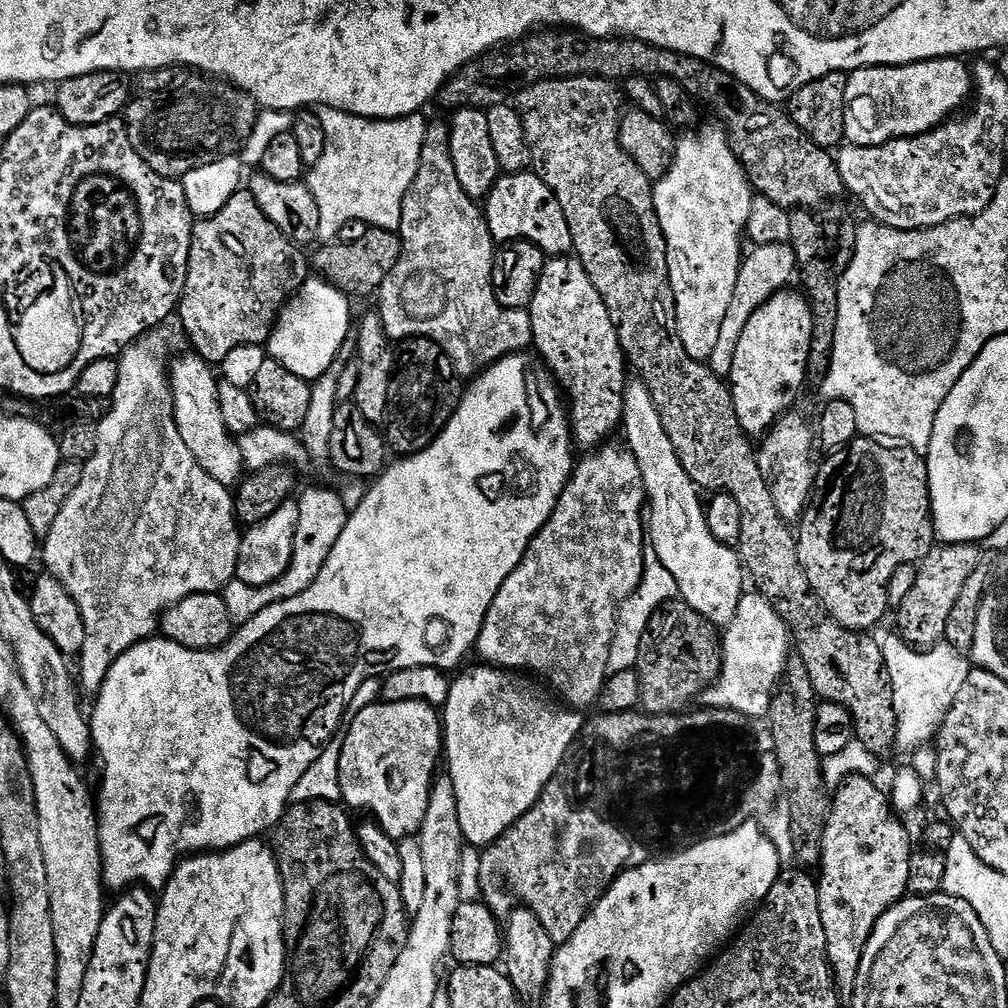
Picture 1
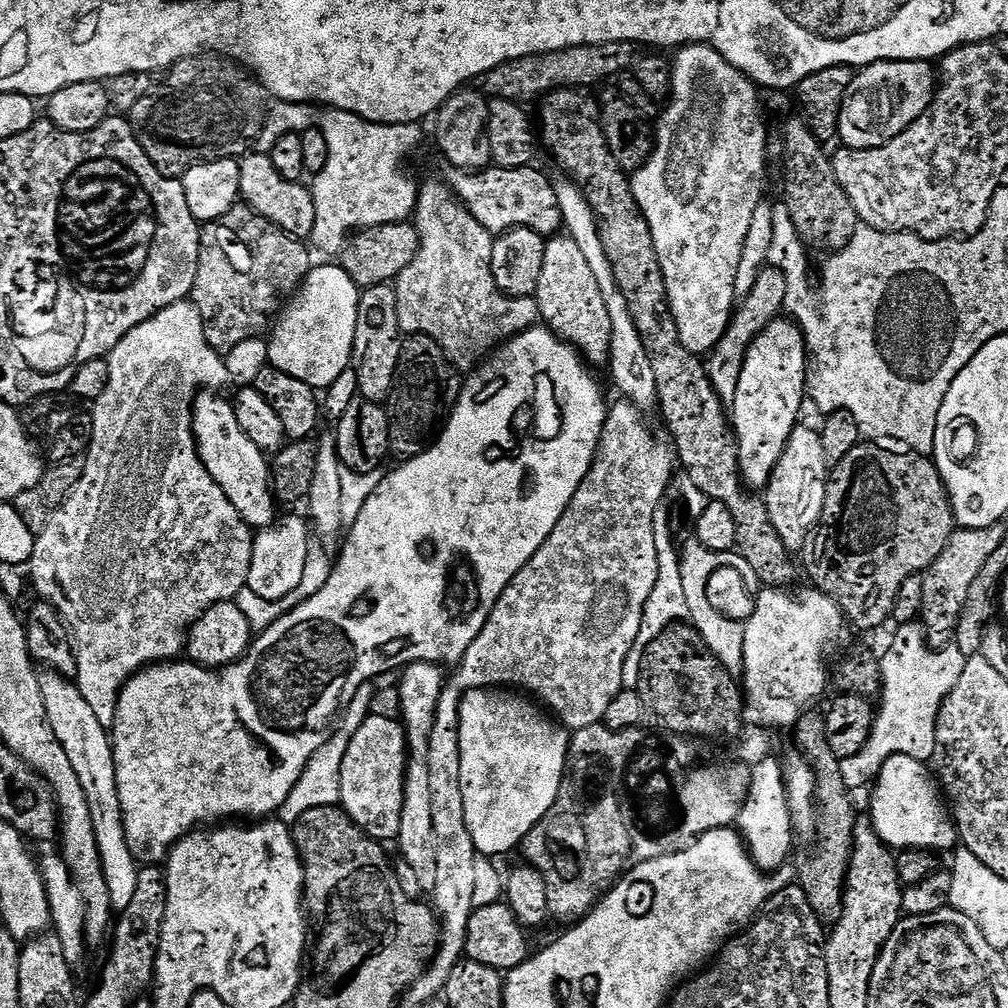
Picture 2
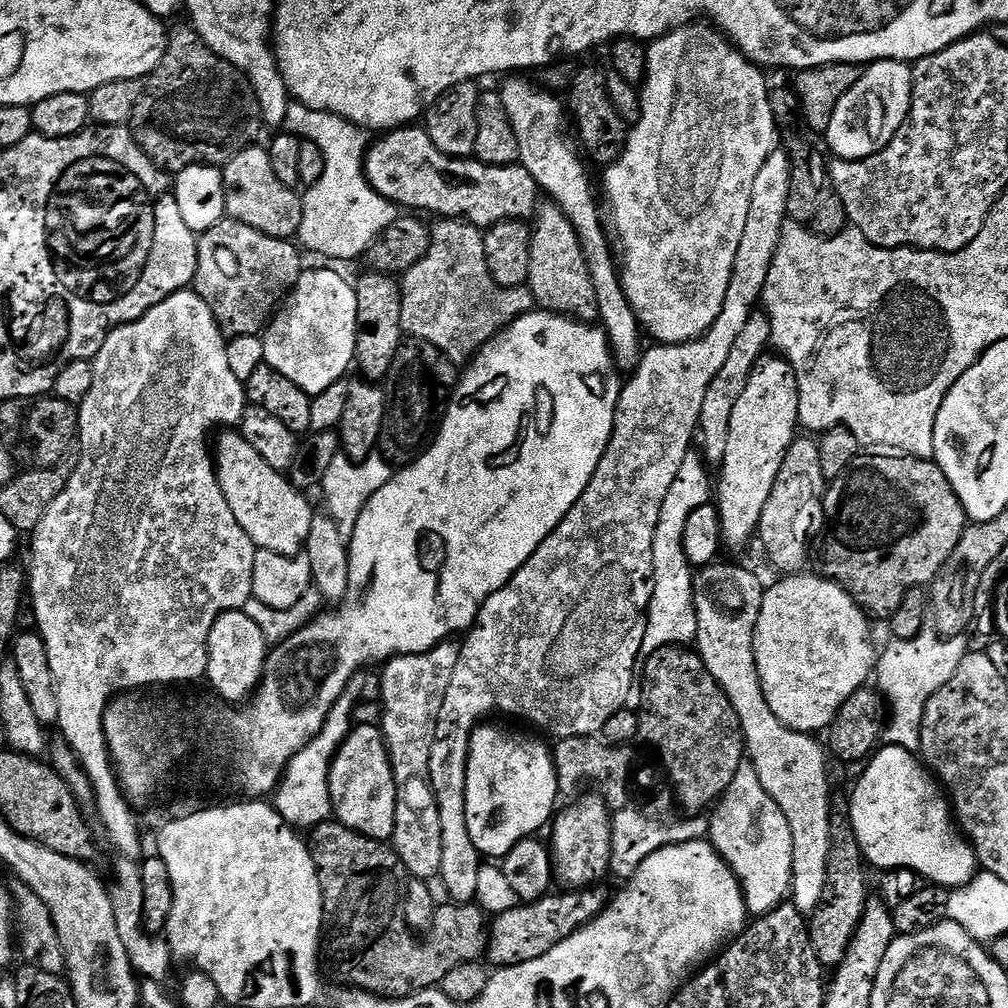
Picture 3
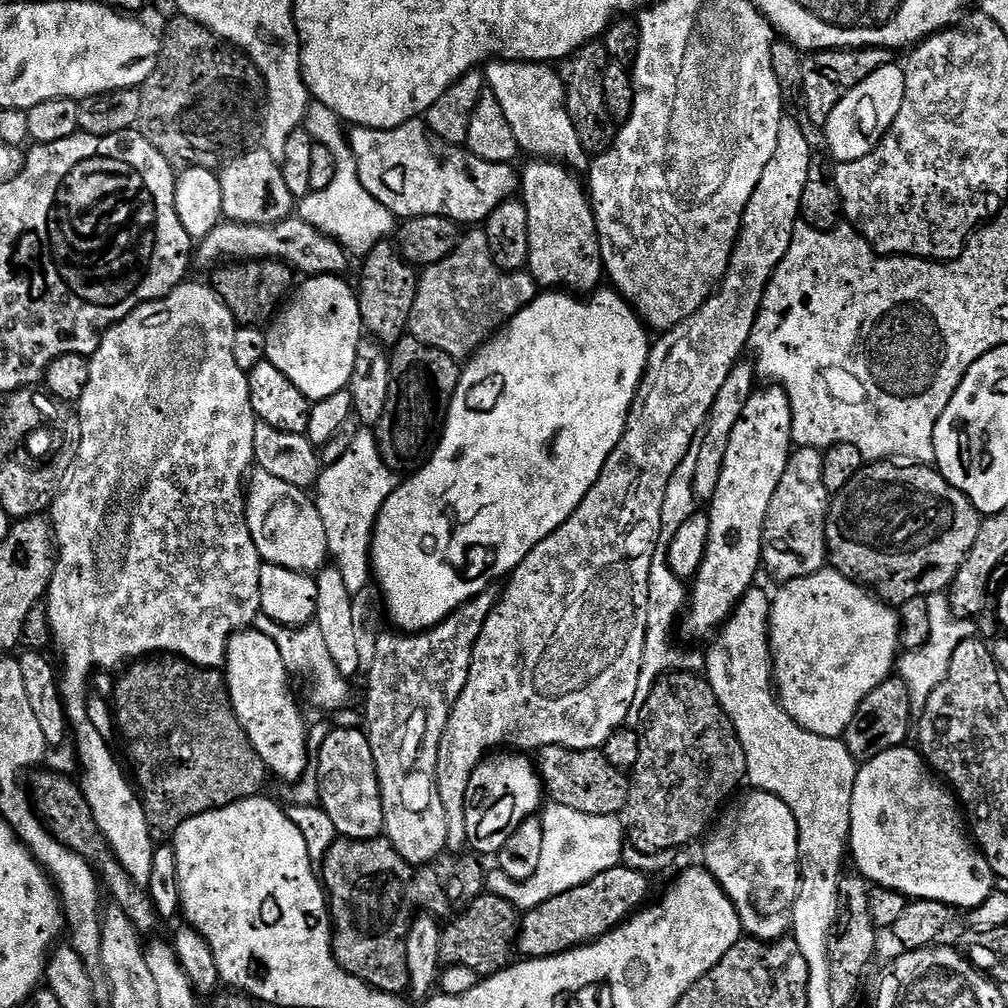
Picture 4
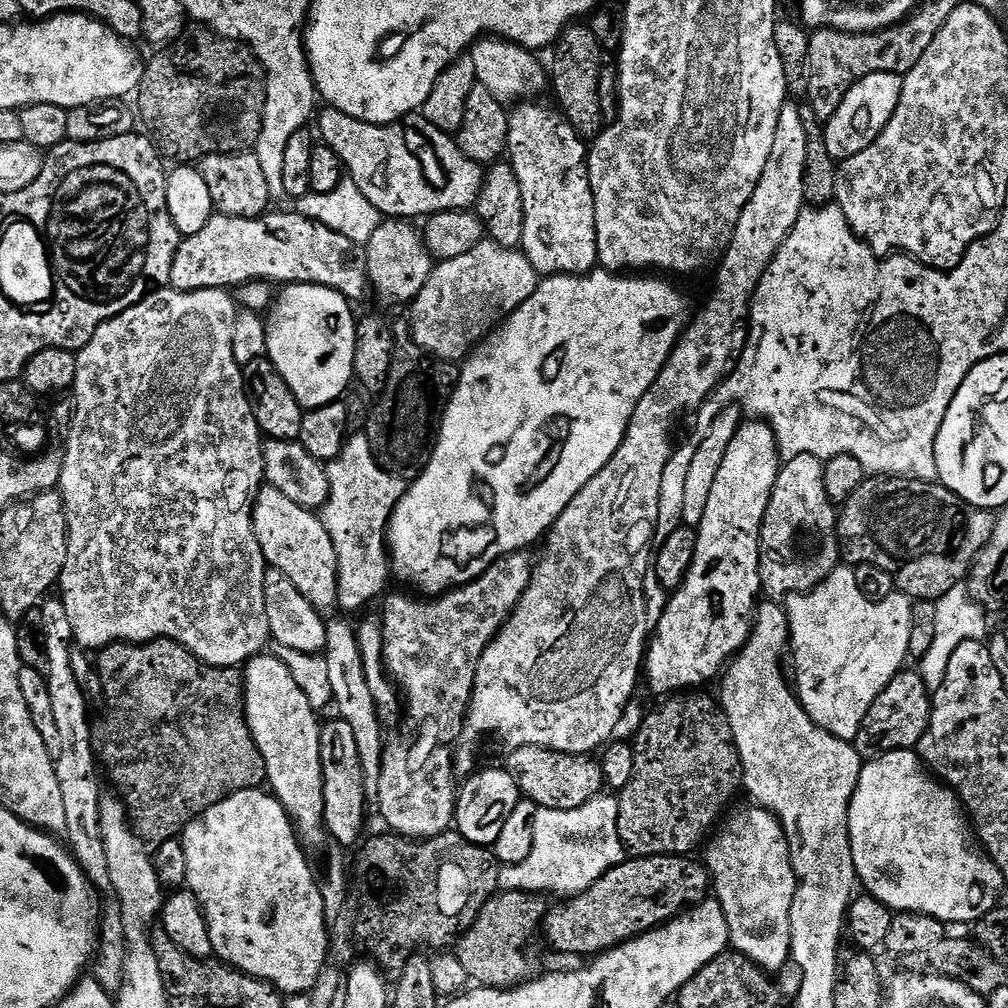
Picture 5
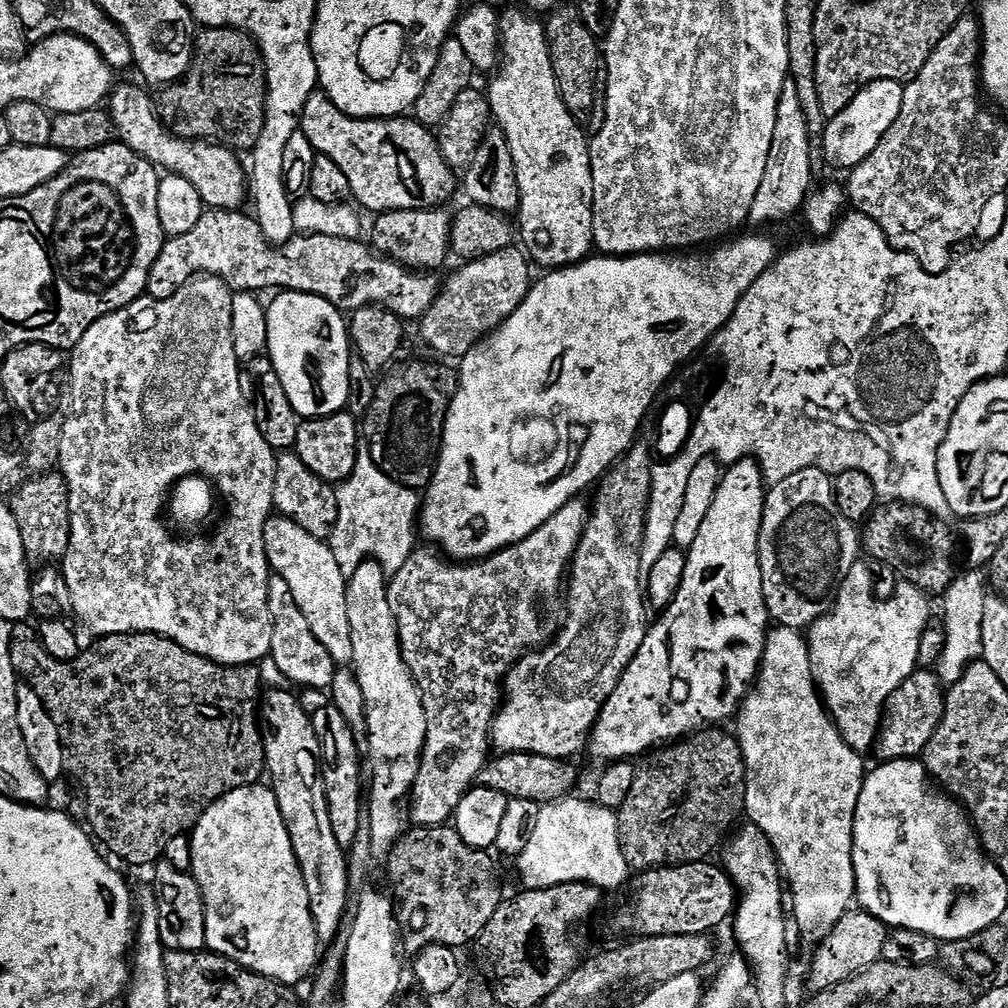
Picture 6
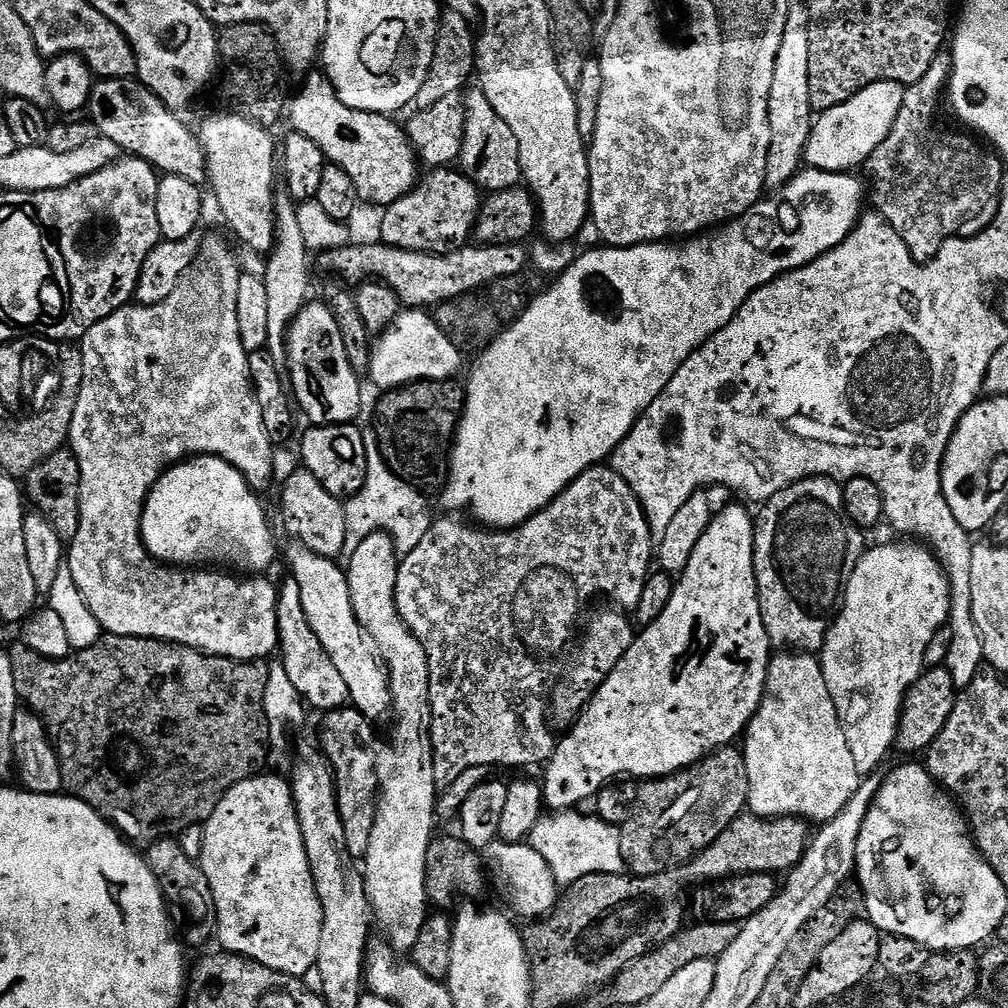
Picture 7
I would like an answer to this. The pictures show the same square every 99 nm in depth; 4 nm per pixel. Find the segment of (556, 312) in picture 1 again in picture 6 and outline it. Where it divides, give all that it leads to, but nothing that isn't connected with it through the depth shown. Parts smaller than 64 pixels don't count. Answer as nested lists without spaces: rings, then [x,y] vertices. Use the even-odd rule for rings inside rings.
[[[527,11],[508,12],[499,17],[502,59],[498,64],[500,76],[491,77],[492,85],[486,88],[488,104],[501,132],[508,137],[508,145],[514,154],[514,166],[518,174],[520,211],[518,213],[518,236],[524,239],[527,255],[544,270],[570,268],[581,260],[589,259],[593,251],[592,242],[592,150],[589,137],[580,129],[581,121],[572,111],[560,93],[560,83],[552,68],[552,55],[548,45],[545,25]]]

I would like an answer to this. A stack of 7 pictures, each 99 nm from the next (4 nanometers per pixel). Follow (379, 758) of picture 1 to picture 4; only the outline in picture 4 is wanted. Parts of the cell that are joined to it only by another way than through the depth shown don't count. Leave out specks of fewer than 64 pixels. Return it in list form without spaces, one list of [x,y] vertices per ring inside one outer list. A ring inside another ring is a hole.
[[[338,727],[331,729],[332,733],[320,744],[320,757],[316,760],[314,775],[320,787],[319,807],[324,808],[328,820],[337,828],[339,835],[345,840],[374,840],[384,830],[384,793],[378,774],[376,759],[367,735],[361,729],[351,728],[342,730]]]

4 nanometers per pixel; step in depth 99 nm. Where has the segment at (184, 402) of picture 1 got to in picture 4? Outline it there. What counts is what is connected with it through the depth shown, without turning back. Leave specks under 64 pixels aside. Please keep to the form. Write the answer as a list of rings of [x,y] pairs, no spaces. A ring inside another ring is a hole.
[[[253,471],[246,484],[244,513],[263,563],[307,574],[319,573],[329,563],[326,526],[322,526],[315,499],[305,489],[290,486],[274,474]]]

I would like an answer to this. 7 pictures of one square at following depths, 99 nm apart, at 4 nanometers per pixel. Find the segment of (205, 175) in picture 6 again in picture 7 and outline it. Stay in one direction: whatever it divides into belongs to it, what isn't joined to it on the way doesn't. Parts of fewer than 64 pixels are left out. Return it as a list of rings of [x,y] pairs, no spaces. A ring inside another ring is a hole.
[[[136,78],[122,80],[101,79],[93,87],[90,101],[91,123],[101,136],[110,138],[125,153],[139,156],[152,165],[157,173],[177,176],[195,181],[206,172],[204,147],[195,131],[180,121],[177,113],[171,112],[146,85]]]

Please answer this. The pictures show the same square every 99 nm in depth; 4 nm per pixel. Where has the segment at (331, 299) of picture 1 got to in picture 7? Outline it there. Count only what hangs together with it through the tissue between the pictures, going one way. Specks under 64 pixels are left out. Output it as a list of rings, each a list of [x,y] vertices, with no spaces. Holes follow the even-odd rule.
[[[305,303],[304,309],[294,318],[288,330],[288,363],[287,371],[292,371],[292,392],[300,403],[300,408],[309,416],[313,425],[351,424],[360,412],[361,377],[352,369],[346,346],[342,342],[342,330],[334,314],[323,303]]]

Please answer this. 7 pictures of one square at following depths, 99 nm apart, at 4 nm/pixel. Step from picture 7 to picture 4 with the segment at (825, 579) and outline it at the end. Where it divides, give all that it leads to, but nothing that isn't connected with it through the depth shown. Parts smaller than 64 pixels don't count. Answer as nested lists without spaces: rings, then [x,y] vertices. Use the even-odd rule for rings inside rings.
[[[804,450],[797,458],[789,459],[786,474],[770,498],[764,523],[762,542],[762,564],[776,582],[787,582],[806,578],[820,571],[828,560],[828,539],[824,533],[824,522],[828,518],[830,494],[826,482],[822,482],[822,459],[812,450]]]

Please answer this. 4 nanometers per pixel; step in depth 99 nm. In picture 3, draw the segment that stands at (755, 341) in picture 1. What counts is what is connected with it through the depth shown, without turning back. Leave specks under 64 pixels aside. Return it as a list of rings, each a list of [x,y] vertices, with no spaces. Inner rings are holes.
[[[779,354],[761,356],[750,374],[750,382],[746,382],[746,390],[742,390],[742,398],[738,398],[738,406],[734,406],[734,415],[730,418],[730,442],[726,442],[724,462],[718,468],[720,485],[716,484],[714,488],[714,503],[720,512],[720,525],[724,535],[722,544],[725,549],[744,548],[751,540],[753,543],[760,527],[766,498],[770,498],[770,490],[774,490],[778,470],[790,450],[792,441],[797,439],[799,423],[798,382],[795,370]]]

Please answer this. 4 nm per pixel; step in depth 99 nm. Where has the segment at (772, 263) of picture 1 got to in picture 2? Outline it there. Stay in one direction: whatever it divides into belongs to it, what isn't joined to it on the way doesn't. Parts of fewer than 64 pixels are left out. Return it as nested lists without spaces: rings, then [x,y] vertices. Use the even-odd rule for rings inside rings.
[[[765,267],[764,271],[758,274],[758,282],[745,296],[737,303],[732,320],[726,326],[722,338],[712,349],[706,360],[708,377],[716,391],[718,398],[723,402],[730,402],[738,390],[738,378],[742,372],[742,362],[758,334],[770,326],[785,311],[784,303],[788,293],[788,279],[779,268]]]

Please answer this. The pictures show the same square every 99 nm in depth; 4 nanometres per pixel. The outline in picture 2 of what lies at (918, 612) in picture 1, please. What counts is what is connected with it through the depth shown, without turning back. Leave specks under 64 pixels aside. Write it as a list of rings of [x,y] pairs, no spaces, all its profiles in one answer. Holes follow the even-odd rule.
[[[1003,523],[989,528],[957,527],[952,537],[946,542],[942,554],[938,554],[938,558],[929,566],[927,572],[923,573],[924,593],[919,619],[929,633],[955,633],[956,623],[962,614],[962,606],[966,602],[966,594],[970,594],[970,586],[974,578],[978,578],[982,566],[986,566],[990,554],[994,554],[994,550],[1002,546],[1002,538],[1006,535],[1004,527]]]

